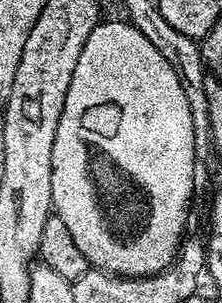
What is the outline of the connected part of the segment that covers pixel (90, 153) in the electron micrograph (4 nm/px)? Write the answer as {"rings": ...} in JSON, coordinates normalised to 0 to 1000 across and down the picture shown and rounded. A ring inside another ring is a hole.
{"rings":[[[532,66],[441,76],[324,244],[324,284],[306,284],[306,323],[288,323],[288,376],[270,376],[270,416],[252,416],[252,469],[234,469],[234,700],[284,723],[288,746],[306,746],[392,875],[500,898],[509,911],[680,911],[734,898],[797,845],[847,766],[838,723],[856,713],[856,657],[874,647],[874,541],[865,363],[847,363],[847,323],[829,323],[829,284],[811,284],[811,257],[793,257],[793,231],[739,205],[739,178],[721,178],[721,165],[703,165],[703,152],[685,152],[685,139],[667,139],[599,79],[545,79]]]}

